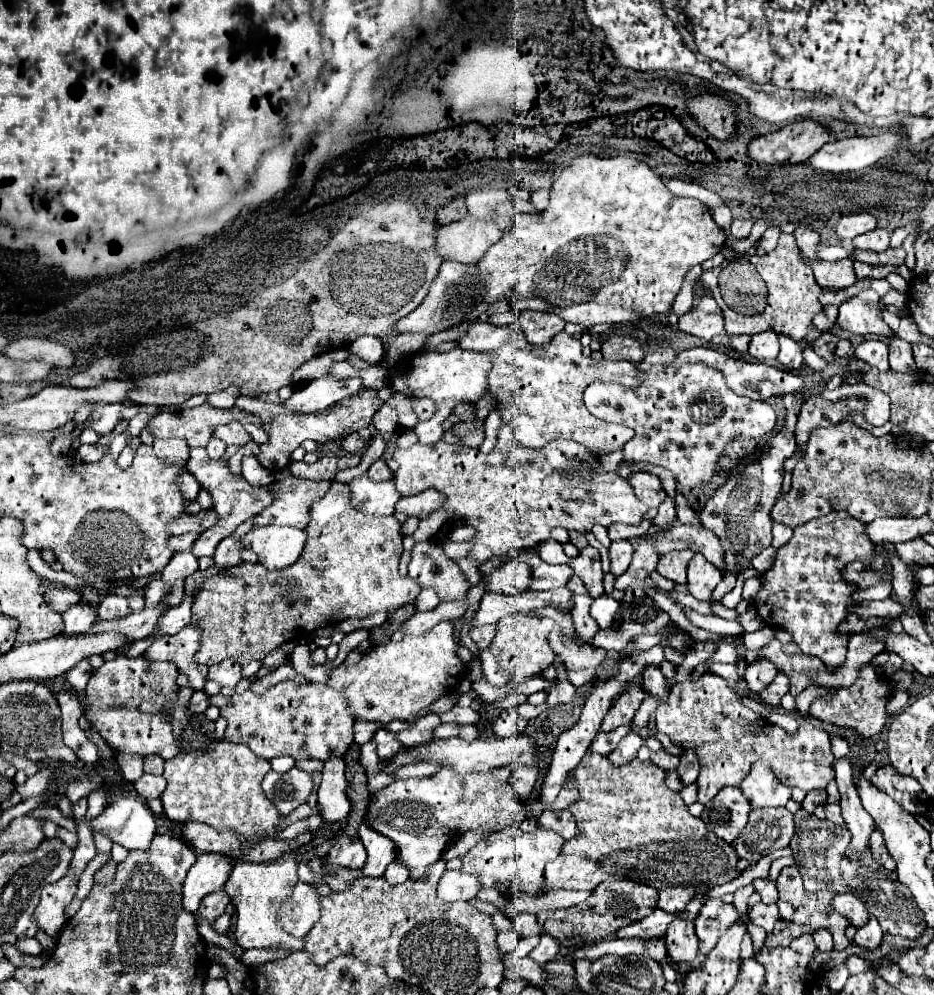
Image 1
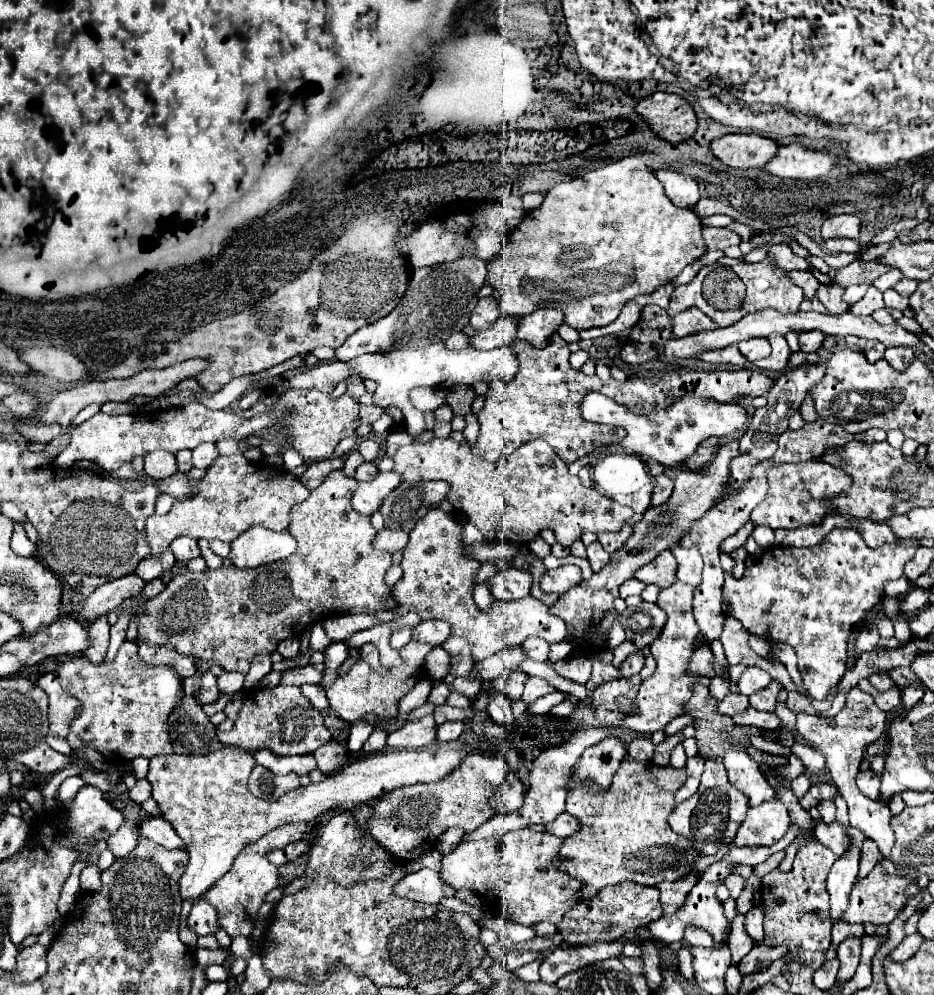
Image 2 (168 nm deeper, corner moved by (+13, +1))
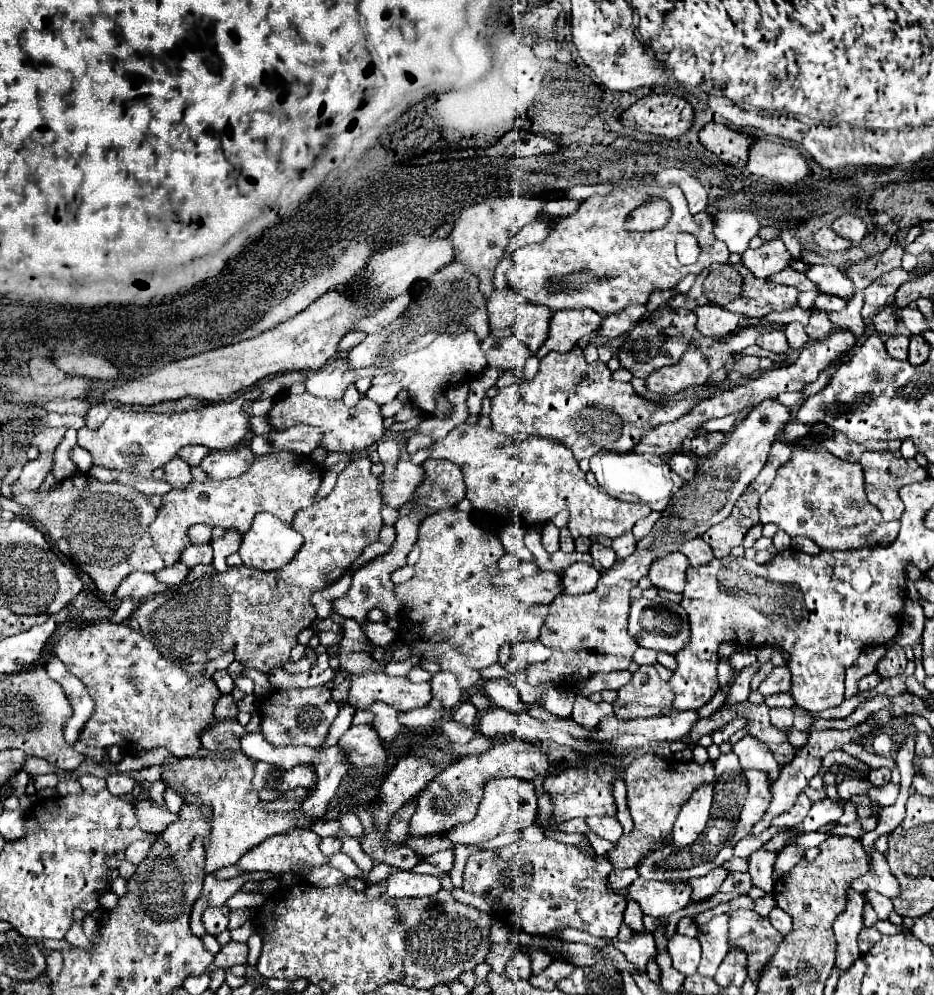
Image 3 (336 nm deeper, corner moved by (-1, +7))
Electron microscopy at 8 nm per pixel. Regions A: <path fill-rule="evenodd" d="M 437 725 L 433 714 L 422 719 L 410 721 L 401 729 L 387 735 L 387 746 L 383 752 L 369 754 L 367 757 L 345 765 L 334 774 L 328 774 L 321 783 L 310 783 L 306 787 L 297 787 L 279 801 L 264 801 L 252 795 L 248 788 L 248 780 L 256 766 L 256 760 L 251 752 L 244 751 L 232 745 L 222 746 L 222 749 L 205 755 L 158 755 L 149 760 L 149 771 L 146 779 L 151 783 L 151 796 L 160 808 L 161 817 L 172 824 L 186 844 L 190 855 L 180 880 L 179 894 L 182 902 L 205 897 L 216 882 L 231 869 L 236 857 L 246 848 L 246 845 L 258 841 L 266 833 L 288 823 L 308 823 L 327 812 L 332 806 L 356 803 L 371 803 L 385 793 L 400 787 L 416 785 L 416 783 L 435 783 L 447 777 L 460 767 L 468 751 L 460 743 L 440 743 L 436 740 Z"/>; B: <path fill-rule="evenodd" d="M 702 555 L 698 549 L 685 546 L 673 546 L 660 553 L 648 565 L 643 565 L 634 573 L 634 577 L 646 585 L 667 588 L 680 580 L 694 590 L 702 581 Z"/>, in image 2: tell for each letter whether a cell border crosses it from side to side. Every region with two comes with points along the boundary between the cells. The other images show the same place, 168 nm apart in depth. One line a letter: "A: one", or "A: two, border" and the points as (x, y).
A: two, border (435, 740), (418, 748), (391, 747), (388, 749)
B: two, border (669, 549), (676, 561), (677, 579)

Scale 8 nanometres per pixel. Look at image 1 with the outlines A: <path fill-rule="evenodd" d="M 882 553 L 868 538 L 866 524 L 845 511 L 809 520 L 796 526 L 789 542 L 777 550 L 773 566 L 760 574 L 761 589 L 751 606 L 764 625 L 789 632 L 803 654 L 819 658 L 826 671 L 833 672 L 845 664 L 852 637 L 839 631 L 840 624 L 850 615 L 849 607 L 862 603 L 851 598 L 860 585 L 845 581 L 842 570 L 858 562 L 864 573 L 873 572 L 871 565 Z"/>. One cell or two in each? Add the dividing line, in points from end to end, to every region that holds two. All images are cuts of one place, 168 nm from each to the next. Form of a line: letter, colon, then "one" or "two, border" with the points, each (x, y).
A: one

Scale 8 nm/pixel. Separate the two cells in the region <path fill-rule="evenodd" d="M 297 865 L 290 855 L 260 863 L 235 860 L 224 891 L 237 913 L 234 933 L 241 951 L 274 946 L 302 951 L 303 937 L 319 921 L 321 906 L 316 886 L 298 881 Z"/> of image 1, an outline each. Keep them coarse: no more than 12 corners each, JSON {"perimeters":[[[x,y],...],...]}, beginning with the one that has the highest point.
{"perimeters":[[[290,855],[235,860],[224,891],[237,913],[241,951],[303,937],[278,926],[278,910],[298,884]],[[298,881],[278,926],[304,937],[320,917],[316,886]]]}

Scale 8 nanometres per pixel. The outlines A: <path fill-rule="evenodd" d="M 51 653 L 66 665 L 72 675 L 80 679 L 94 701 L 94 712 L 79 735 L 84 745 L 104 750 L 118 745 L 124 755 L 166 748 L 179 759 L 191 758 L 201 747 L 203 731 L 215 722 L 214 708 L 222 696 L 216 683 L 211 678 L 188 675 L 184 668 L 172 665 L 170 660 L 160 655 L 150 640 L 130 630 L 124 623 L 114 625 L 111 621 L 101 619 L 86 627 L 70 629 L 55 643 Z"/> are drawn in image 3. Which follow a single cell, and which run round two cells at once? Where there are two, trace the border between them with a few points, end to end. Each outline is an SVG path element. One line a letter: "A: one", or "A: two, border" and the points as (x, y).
A: one

